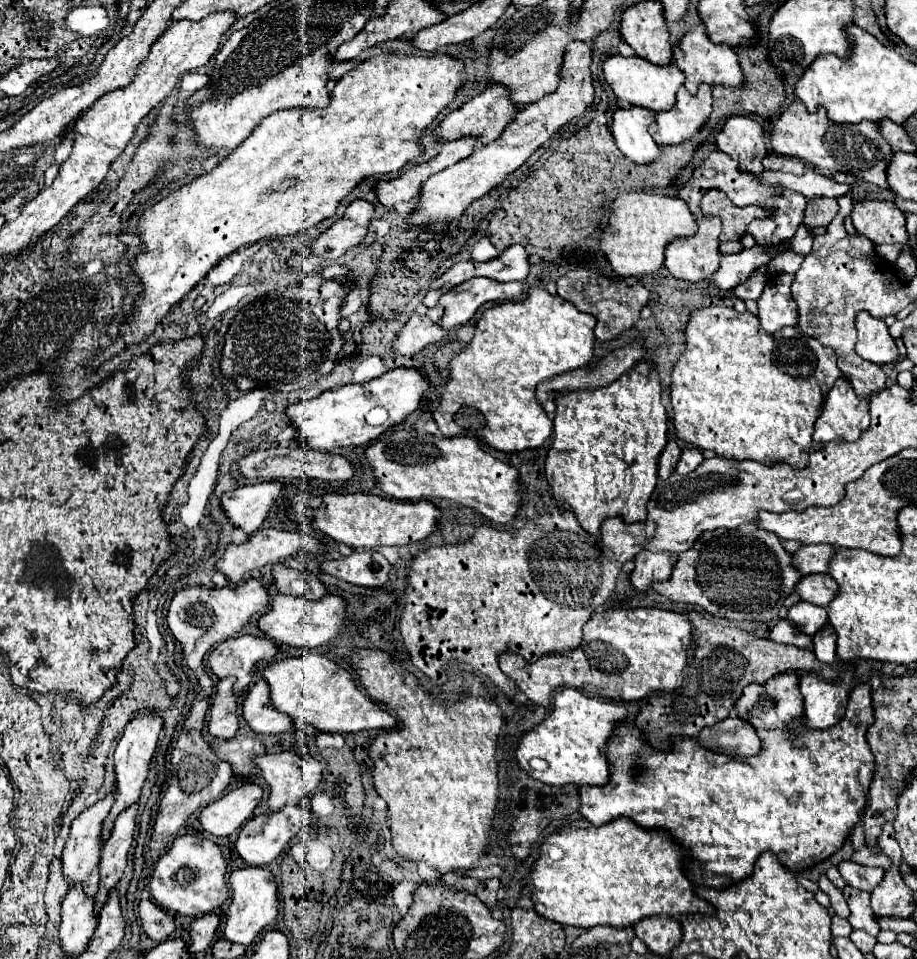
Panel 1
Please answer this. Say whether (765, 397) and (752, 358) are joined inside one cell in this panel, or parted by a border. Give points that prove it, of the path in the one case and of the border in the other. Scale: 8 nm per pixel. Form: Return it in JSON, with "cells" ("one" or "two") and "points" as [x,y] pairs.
{"cells":"one","points":[[743,374]]}

